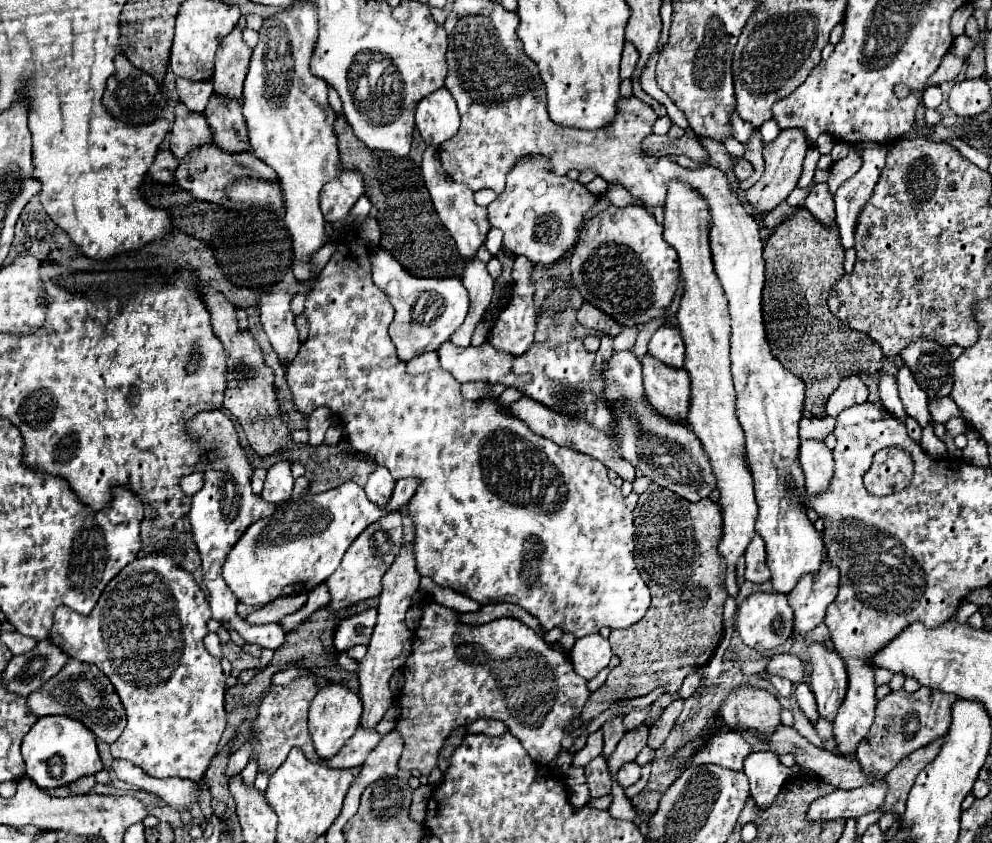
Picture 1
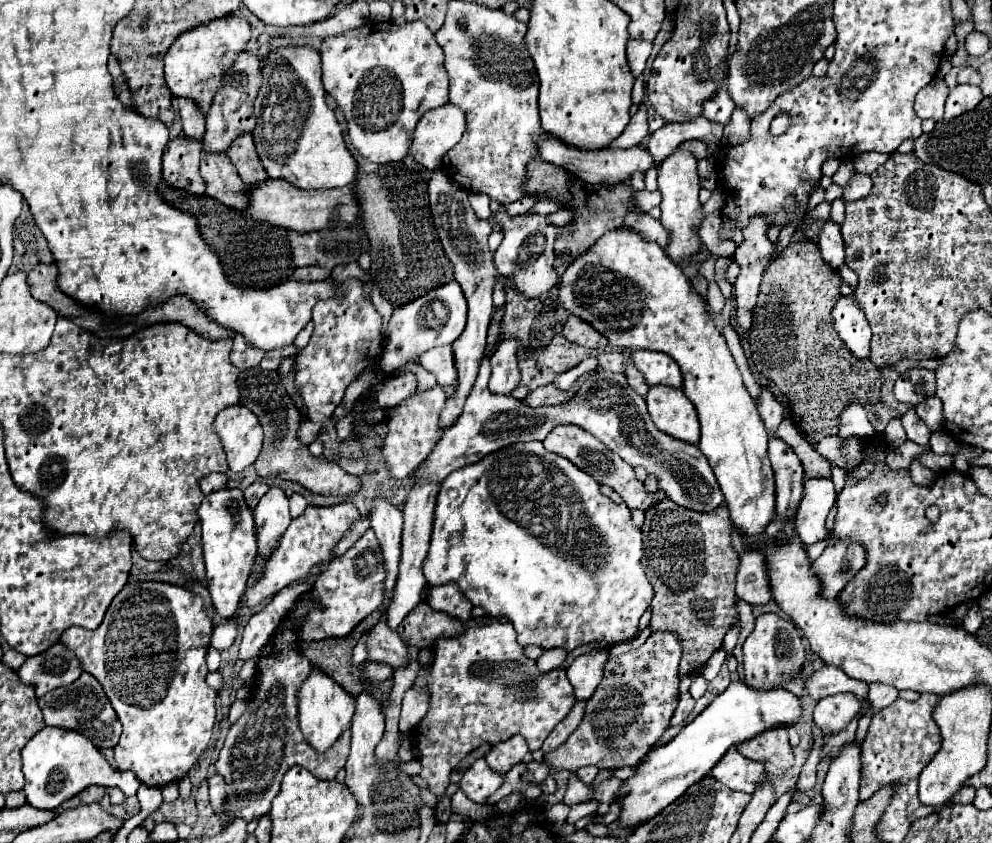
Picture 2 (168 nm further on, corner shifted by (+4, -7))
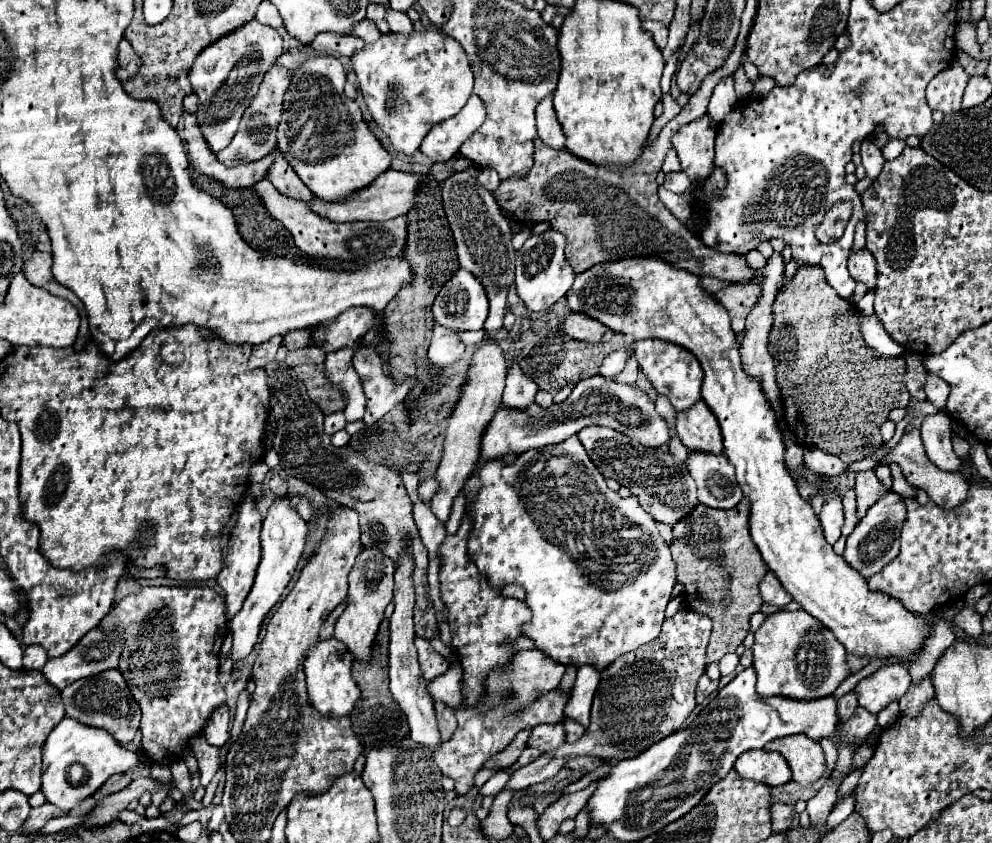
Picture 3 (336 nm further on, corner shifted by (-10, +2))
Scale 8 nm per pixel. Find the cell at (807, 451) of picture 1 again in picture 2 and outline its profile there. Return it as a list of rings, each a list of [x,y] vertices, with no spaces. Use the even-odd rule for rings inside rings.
[[[808,476],[804,480],[804,494],[796,512],[796,532],[804,544],[814,544],[828,538],[824,522],[834,502],[836,490],[832,478]]]

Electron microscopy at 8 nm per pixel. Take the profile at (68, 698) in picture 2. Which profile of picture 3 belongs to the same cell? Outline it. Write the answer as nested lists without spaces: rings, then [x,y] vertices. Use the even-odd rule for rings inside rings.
[[[112,669],[96,675],[96,679],[94,677],[80,679],[62,689],[60,695],[66,705],[66,717],[72,717],[90,727],[106,729],[120,745],[126,745],[134,739],[140,725],[140,705],[132,697],[132,691],[128,689],[120,671]]]

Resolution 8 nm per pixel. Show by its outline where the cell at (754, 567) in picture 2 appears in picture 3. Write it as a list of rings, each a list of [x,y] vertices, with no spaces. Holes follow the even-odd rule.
[[[772,571],[766,573],[766,577],[762,579],[760,583],[760,593],[762,593],[762,599],[764,603],[770,603],[770,605],[776,605],[776,607],[784,607],[792,601],[792,597],[784,591],[782,583],[776,579],[776,575]]]

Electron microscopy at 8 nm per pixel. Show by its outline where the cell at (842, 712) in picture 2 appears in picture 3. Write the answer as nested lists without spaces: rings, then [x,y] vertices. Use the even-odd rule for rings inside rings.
[[[858,707],[854,717],[844,723],[842,731],[838,733],[838,741],[842,743],[852,743],[852,745],[862,745],[876,729],[876,715],[864,711],[864,707]]]

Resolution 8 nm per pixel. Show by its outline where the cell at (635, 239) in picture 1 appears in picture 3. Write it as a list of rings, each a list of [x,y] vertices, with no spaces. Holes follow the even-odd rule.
[[[640,257],[640,259],[622,259],[616,263],[600,263],[592,267],[592,271],[584,271],[584,275],[576,275],[574,285],[566,295],[566,303],[570,311],[584,313],[616,333],[624,333],[634,339],[658,337],[658,339],[678,343],[684,349],[692,351],[704,369],[702,399],[714,411],[722,427],[726,457],[736,467],[736,479],[740,481],[744,495],[752,503],[750,535],[756,547],[760,549],[768,569],[774,575],[778,575],[782,587],[792,595],[796,603],[804,607],[806,613],[816,617],[836,635],[836,639],[846,647],[848,653],[870,655],[872,659],[878,657],[910,659],[914,653],[918,653],[922,641],[932,631],[932,625],[926,623],[922,615],[906,611],[902,603],[896,603],[896,599],[890,599],[888,595],[880,595],[876,591],[872,593],[868,589],[868,581],[856,569],[852,569],[840,555],[836,555],[832,545],[826,543],[822,535],[822,525],[814,509],[798,495],[796,483],[790,479],[784,467],[784,443],[776,427],[774,411],[772,407],[768,407],[764,393],[760,391],[760,383],[744,375],[740,353],[738,353],[740,347],[738,347],[736,333],[730,327],[728,311],[720,303],[716,303],[710,293],[706,293],[700,287],[700,277],[692,277],[684,269],[674,269],[672,265],[660,259]]]

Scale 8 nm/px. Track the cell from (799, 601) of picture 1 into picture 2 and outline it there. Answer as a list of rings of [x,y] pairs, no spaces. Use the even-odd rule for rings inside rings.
[[[834,542],[830,544],[822,556],[812,562],[812,570],[820,580],[820,596],[836,598],[840,590],[852,580],[852,576],[864,564],[864,548],[860,544],[850,542]]]

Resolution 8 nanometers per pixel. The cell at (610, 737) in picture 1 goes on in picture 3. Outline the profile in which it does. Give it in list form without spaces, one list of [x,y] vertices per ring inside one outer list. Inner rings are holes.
[[[680,609],[672,619],[666,619],[658,639],[654,639],[652,643],[648,643],[644,647],[638,647],[636,651],[620,655],[614,663],[610,663],[600,673],[600,685],[596,689],[592,713],[590,713],[590,727],[586,729],[584,737],[578,739],[576,743],[564,743],[564,747],[558,747],[556,751],[542,753],[538,759],[534,759],[526,767],[516,769],[510,775],[510,781],[504,785],[504,789],[512,791],[512,793],[524,791],[534,783],[540,783],[544,779],[554,777],[564,767],[564,763],[568,759],[574,759],[580,755],[604,757],[604,759],[612,759],[612,763],[628,759],[628,757],[636,757],[644,749],[654,745],[656,741],[662,741],[664,737],[676,733],[696,707],[696,699],[694,699],[696,697],[696,685],[698,685],[698,679],[702,677],[702,673],[706,671],[706,647],[708,647],[710,633],[712,633],[710,617],[700,615],[692,609]]]

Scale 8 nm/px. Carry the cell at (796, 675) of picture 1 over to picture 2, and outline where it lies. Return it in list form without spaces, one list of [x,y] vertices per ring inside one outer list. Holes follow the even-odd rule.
[[[824,664],[820,670],[808,674],[804,680],[804,686],[812,700],[820,700],[822,696],[832,696],[838,692],[854,692],[860,700],[868,696],[866,682],[854,680],[830,664]]]

